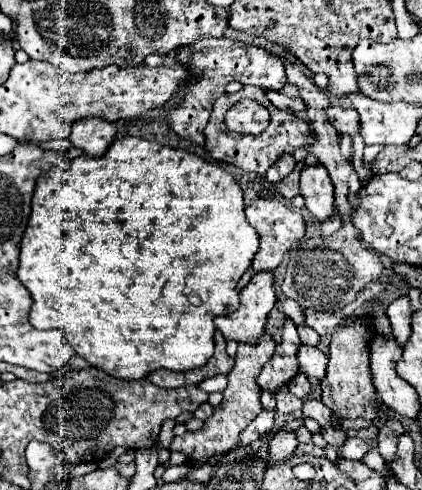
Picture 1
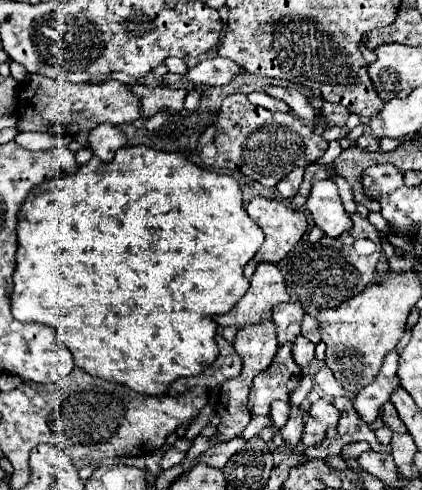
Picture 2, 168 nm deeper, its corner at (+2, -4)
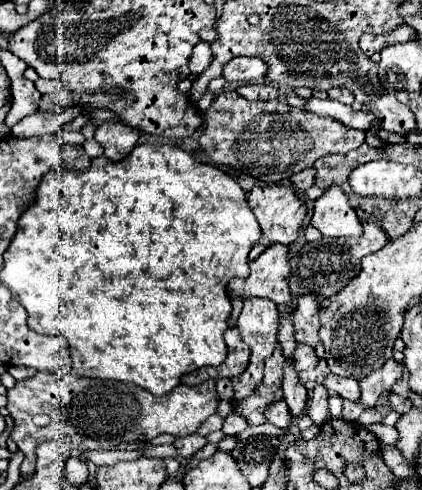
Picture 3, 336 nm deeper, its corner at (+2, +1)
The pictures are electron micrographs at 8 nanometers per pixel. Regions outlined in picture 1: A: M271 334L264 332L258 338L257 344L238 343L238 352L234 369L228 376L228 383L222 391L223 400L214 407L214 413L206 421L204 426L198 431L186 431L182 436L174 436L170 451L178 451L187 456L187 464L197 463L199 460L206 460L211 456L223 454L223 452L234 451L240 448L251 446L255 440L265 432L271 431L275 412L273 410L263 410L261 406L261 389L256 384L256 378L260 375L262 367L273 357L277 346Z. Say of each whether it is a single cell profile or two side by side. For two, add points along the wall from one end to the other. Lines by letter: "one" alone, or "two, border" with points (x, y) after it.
A: two, border (262, 411), (240, 433), (237, 442), (231, 450)

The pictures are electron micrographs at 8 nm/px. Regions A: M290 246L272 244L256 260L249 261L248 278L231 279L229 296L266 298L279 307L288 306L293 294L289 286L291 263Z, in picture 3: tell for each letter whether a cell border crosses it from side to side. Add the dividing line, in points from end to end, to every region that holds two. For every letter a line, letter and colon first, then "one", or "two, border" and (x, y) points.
A: one

